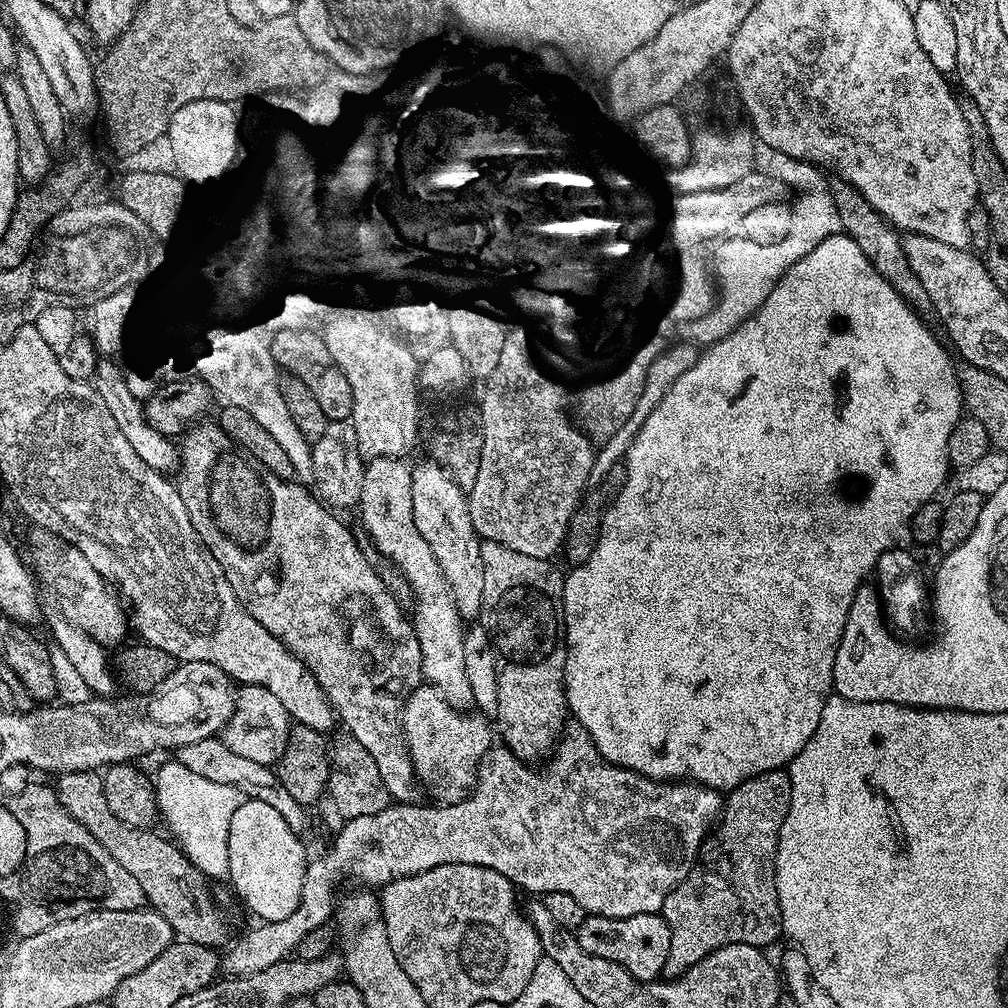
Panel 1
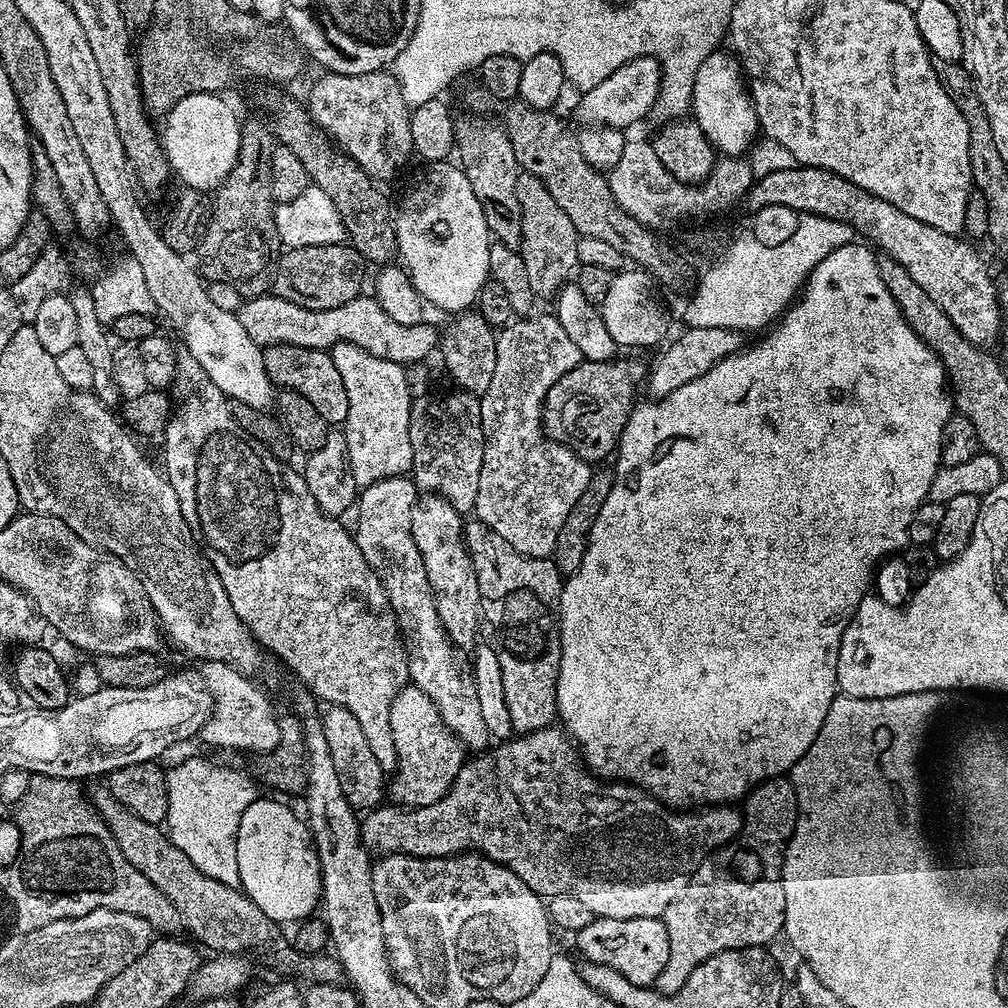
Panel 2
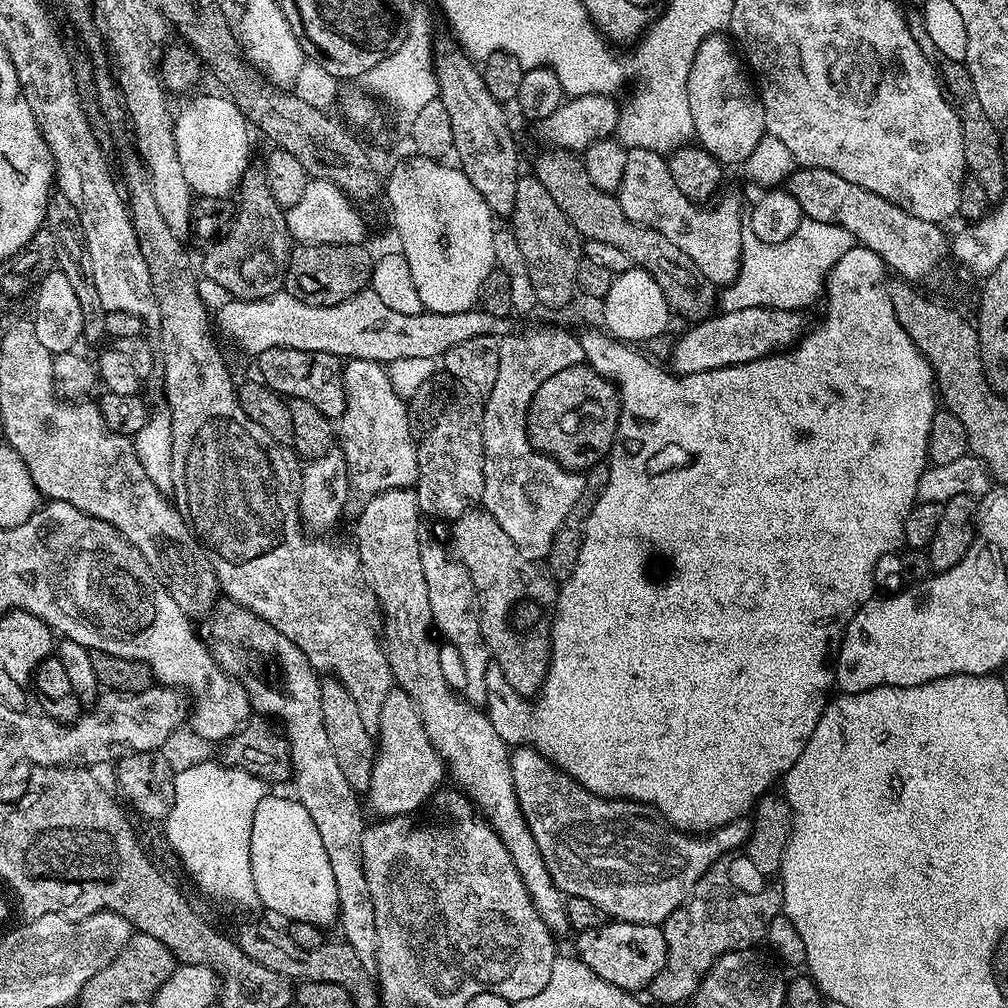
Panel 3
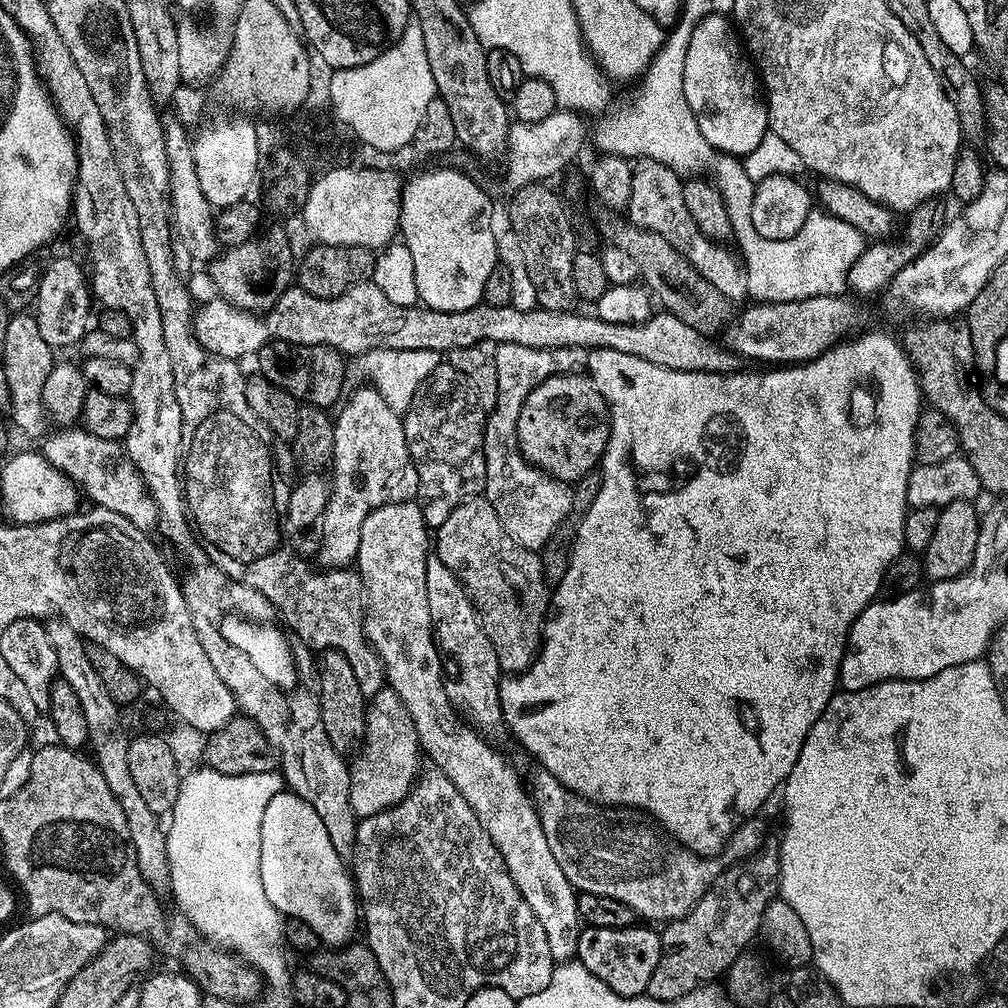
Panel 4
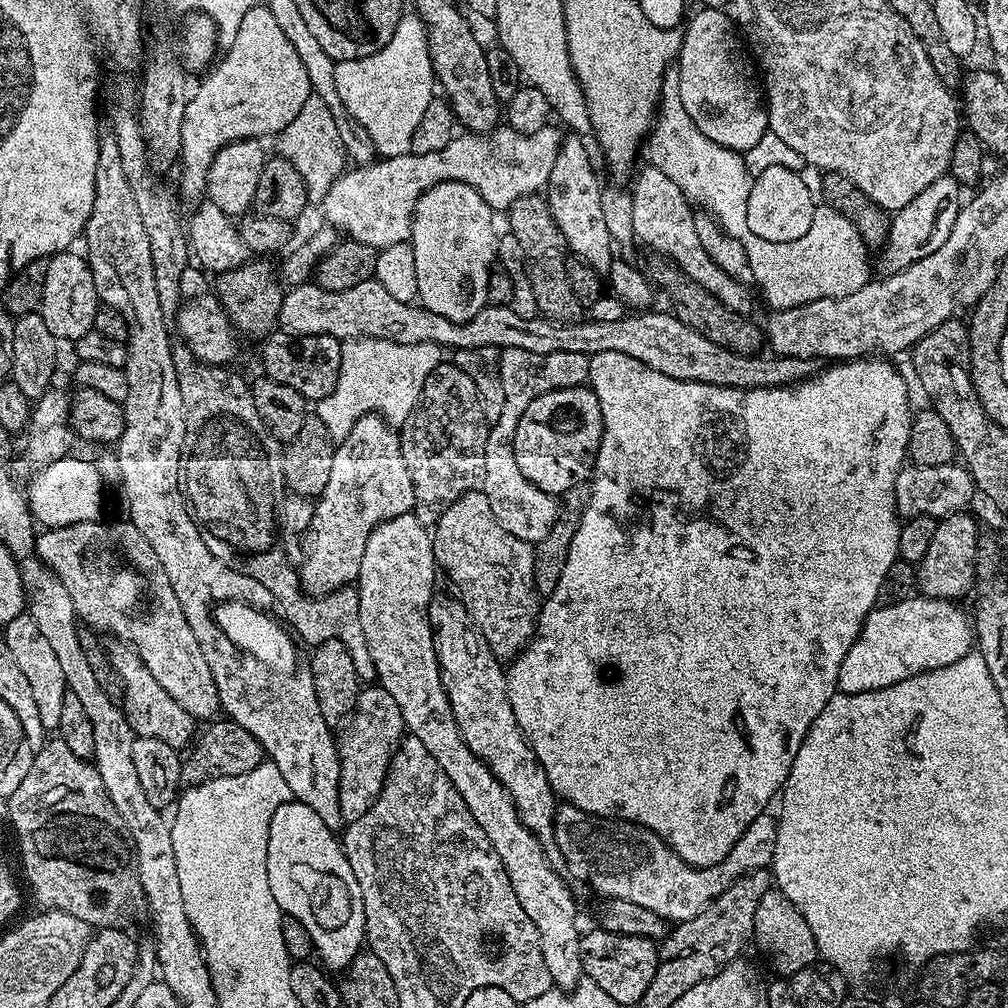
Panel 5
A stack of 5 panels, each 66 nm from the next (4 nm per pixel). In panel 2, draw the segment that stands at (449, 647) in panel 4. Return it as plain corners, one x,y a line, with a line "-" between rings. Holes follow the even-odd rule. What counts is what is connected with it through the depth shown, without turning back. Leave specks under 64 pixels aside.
435,494
419,497
410,518
410,530
414,534
414,546
422,554
426,566
426,578
436,599
438,618
449,640
457,649
472,650
478,644
482,632
482,601
478,590
478,578
474,574
474,562
464,541
465,517
446,498

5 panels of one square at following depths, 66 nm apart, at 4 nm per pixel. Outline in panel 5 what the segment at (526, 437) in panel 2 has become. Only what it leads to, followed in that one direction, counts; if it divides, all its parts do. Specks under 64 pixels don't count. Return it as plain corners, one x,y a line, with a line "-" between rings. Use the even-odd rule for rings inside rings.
503,412
504,420
498,420
500,428
491,425
486,438
486,482
482,489
485,498
490,502
490,510
494,510
494,518
514,538
522,538
527,544
535,546
554,526
561,515
562,508
557,497
549,492
538,490
526,478
522,478
522,470
518,470
518,462
514,462
514,430
518,426
516,416
522,418
521,412

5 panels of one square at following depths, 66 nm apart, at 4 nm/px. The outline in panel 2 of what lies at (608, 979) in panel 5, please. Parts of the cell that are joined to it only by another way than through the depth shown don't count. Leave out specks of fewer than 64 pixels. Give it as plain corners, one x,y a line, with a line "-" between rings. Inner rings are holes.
595,917
581,932
575,933
576,948
584,955
583,959
590,964
608,966
610,970
616,970
630,982
639,988
647,988
655,985
658,974
666,967
666,961
670,958
670,934
666,934
666,926
661,917
654,918
606,918

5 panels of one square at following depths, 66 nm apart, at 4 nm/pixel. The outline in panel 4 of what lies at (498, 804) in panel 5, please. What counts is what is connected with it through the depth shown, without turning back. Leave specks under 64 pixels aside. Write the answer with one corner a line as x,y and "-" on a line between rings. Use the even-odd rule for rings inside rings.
403,500
373,508
366,522
362,522
362,538
358,542
358,554
354,561
366,593
364,633
368,636
368,643
384,663
387,687
393,688
398,698
402,698
402,706
410,710
421,753
427,759
429,756
435,768
446,774
450,782
454,782
458,794
462,794
462,798
470,802
474,818
482,822
482,830
490,834
498,854
502,854
502,862
506,862
506,870
510,878
514,878
518,894
526,898
526,906
530,906
530,910
534,910
534,918
542,922
542,930
546,930
546,943
550,945
553,961
571,961
578,950
578,938
582,931
582,921
576,906
578,893
566,878
566,874
562,874
562,866
558,866
558,858
554,858
550,842
546,842
542,822
538,818
536,805
532,803
525,781
524,784
520,781
519,774
508,765
507,758
492,742
485,739
460,715
455,703
450,699
449,689
448,692
444,689
444,676
440,673
442,653
432,630
430,606
426,606
426,562
429,555
430,529
424,521
423,507
416,500

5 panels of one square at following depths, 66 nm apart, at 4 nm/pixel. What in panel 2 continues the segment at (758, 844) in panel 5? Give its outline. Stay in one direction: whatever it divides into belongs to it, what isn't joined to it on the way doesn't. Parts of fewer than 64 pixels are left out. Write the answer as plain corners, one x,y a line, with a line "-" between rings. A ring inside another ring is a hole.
549,726
537,732
527,732
509,738
495,745
497,748
492,752
492,784
484,784
484,776
472,765
472,762
465,763
456,775
456,780
447,794
437,804
422,806
421,808
403,808
400,806
381,806
373,808
367,813
368,817
360,820
360,841
364,847
376,854
391,854
402,852
405,856
443,856
451,858
457,854
464,854
471,849
473,853
480,856
489,856
494,862
504,864
530,890
534,890
541,898
549,898
554,895
573,895
583,905
593,911
595,917
605,916
606,918
654,918
663,917
664,911
686,890
691,882
692,876
698,870
698,866
706,859
709,852
715,852
721,844
728,844
736,837
743,827
743,817
739,811
735,812
732,806
700,806
695,810
677,810
666,804
660,803
650,792
643,788
637,788
634,784
623,782
605,782
592,775
584,767
584,761
575,744
572,743
567,732
560,726

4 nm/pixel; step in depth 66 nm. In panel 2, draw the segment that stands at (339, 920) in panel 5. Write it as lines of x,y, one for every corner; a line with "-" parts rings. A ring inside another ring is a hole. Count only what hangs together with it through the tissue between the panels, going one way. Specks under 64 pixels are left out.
272,799
276,800
252,800
240,815
236,831
239,887
266,918
277,922
307,920
322,900
320,860
305,821
299,820
283,799

